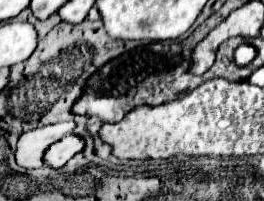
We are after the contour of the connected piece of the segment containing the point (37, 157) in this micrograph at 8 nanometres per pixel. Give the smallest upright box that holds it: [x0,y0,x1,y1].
[16,122,74,168]

